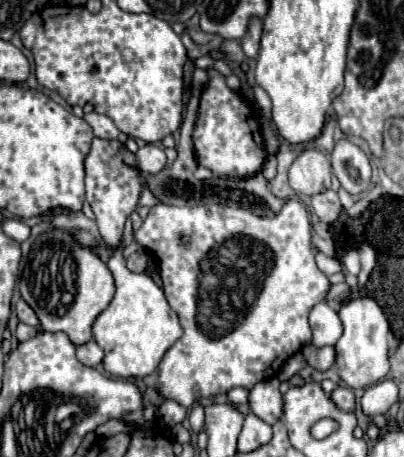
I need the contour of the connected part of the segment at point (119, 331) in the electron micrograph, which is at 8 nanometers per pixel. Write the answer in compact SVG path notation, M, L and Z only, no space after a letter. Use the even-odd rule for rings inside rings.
M124 241L116 247L114 255L108 259L108 269L112 271L116 293L110 305L96 317L92 325L92 335L96 343L104 349L104 369L114 377L146 377L158 369L164 353L182 335L178 315L170 309L164 291L146 273L132 273L124 259Z

